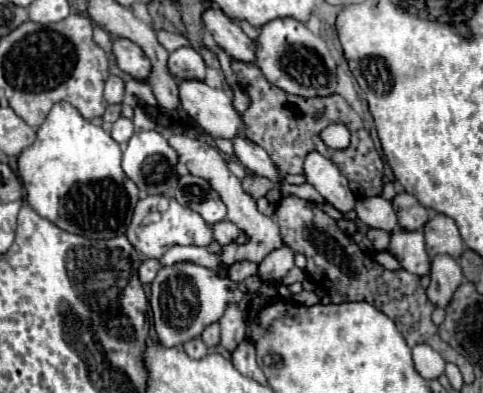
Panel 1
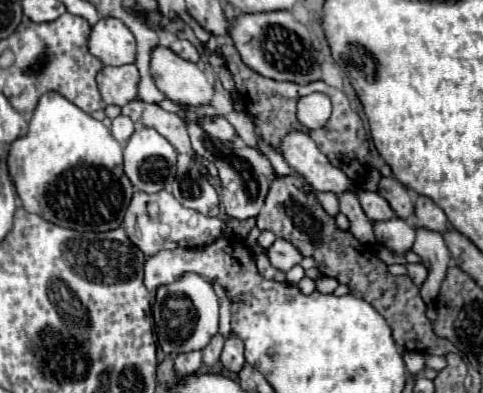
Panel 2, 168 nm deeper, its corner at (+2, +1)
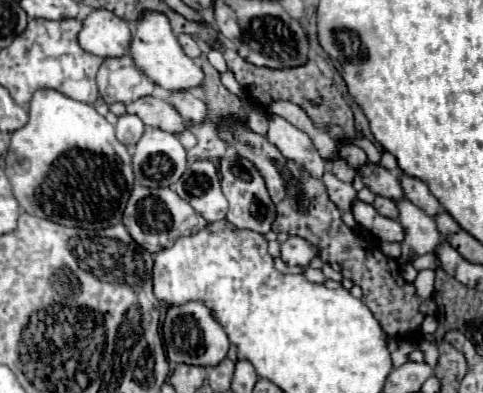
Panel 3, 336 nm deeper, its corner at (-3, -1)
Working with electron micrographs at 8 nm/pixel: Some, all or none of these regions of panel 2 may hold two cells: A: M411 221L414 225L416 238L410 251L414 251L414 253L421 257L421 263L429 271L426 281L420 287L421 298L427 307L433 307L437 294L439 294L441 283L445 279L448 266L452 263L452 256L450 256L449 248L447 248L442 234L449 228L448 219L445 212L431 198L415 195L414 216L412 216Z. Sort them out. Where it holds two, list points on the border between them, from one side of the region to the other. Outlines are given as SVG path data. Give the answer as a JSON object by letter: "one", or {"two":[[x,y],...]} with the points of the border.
{"A":{"two":[[414,225],[424,226],[441,233]]}}

